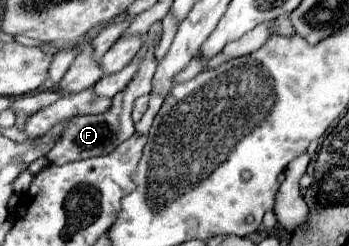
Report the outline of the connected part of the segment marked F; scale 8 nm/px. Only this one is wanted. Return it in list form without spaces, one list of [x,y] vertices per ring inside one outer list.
[[[154,23],[148,31],[150,37],[154,37],[152,41],[152,47],[148,49],[148,53],[142,57],[140,65],[138,65],[138,73],[132,77],[132,83],[128,83],[128,87],[124,91],[120,91],[120,95],[112,97],[112,107],[106,111],[106,113],[100,113],[100,115],[76,115],[72,117],[60,139],[56,141],[56,145],[48,151],[48,161],[54,163],[54,165],[64,165],[64,163],[70,163],[70,161],[78,161],[78,159],[88,159],[88,157],[100,157],[100,155],[108,155],[110,151],[114,151],[120,143],[124,143],[126,139],[130,139],[134,135],[134,121],[132,121],[132,105],[134,105],[134,99],[138,99],[140,95],[148,95],[152,91],[152,75],[156,71],[156,47],[160,43],[160,33],[162,33],[162,25],[160,23]]]

